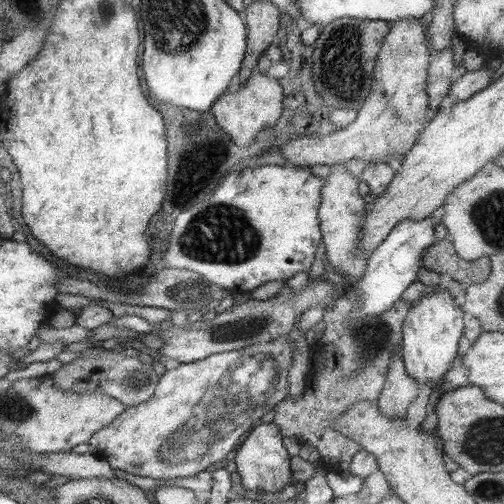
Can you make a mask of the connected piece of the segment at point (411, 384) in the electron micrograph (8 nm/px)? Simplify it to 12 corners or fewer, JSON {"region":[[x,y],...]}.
{"region":[[394,357],[377,399],[388,417],[407,416],[418,382]]}

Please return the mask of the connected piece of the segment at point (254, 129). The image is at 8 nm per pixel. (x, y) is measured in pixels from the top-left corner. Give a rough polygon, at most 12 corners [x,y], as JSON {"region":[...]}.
{"region":[[254,74],[212,105],[216,124],[240,148],[274,127],[283,88]]}

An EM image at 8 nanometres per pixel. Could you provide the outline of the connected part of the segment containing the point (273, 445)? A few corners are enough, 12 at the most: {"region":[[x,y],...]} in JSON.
{"region":[[276,424],[250,430],[234,462],[246,490],[278,494],[292,481]]}

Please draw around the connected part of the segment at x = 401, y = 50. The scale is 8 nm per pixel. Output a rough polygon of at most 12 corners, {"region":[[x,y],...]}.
{"region":[[425,20],[391,23],[357,120],[280,146],[290,165],[396,170],[438,112]]}

